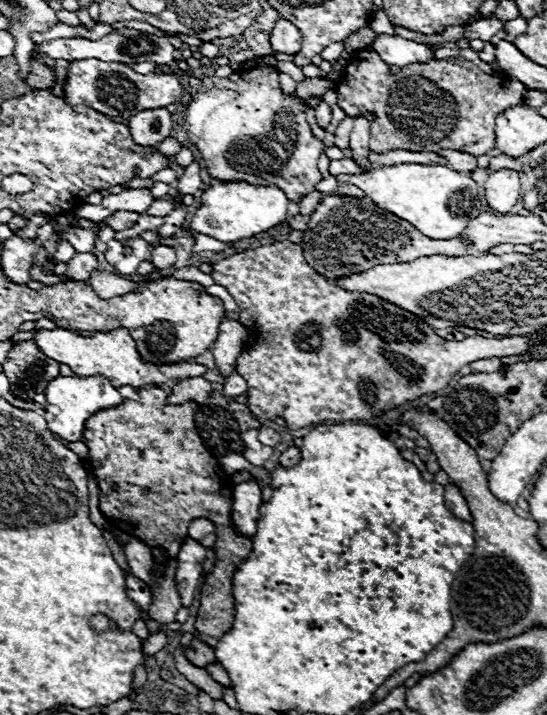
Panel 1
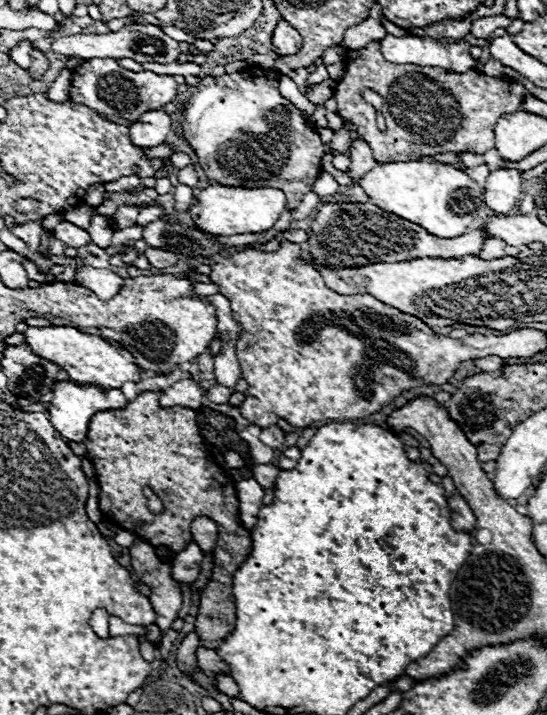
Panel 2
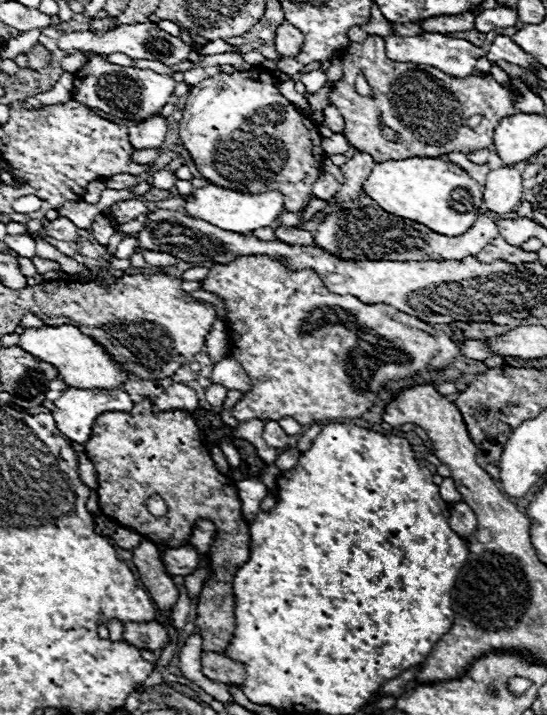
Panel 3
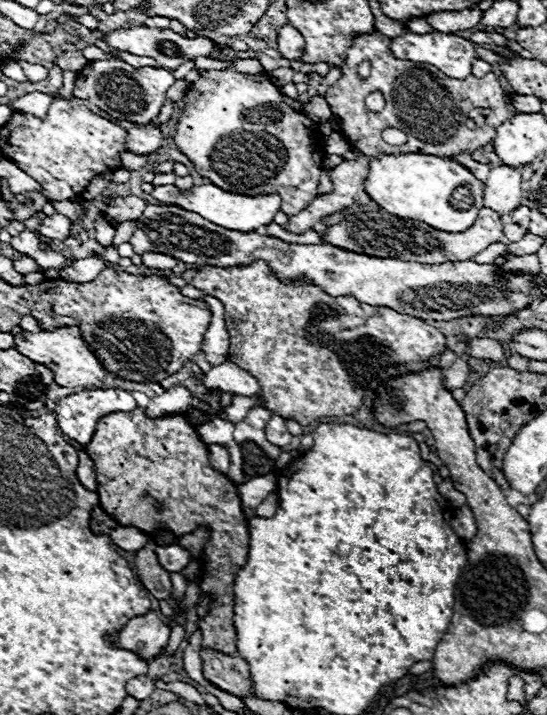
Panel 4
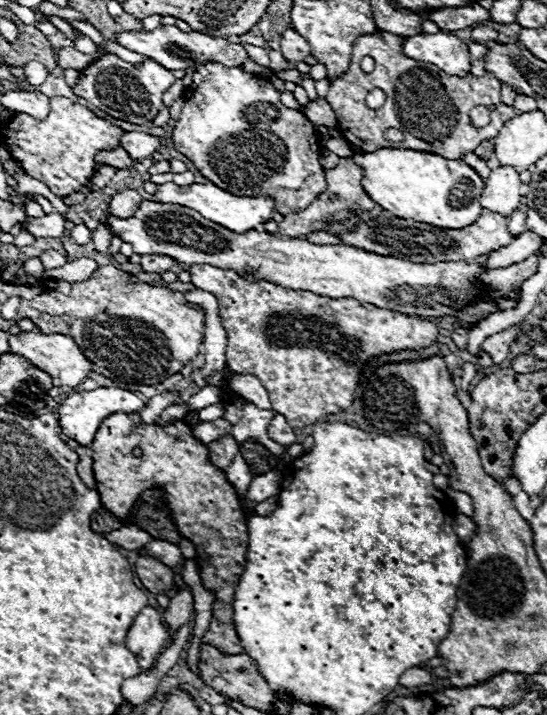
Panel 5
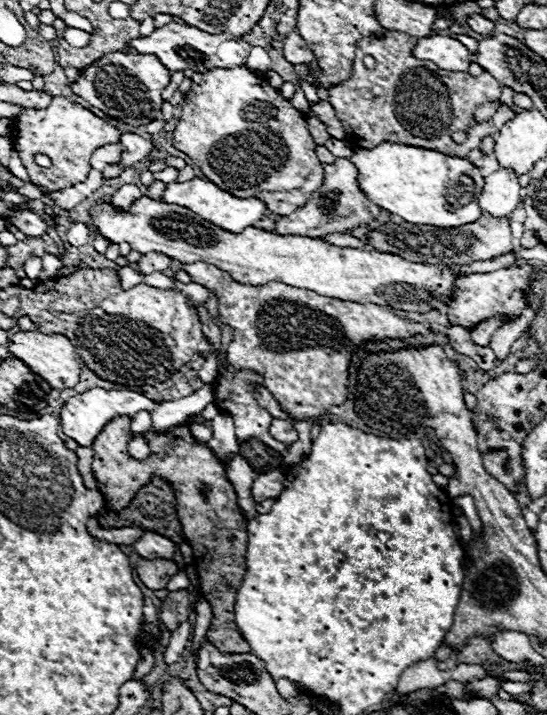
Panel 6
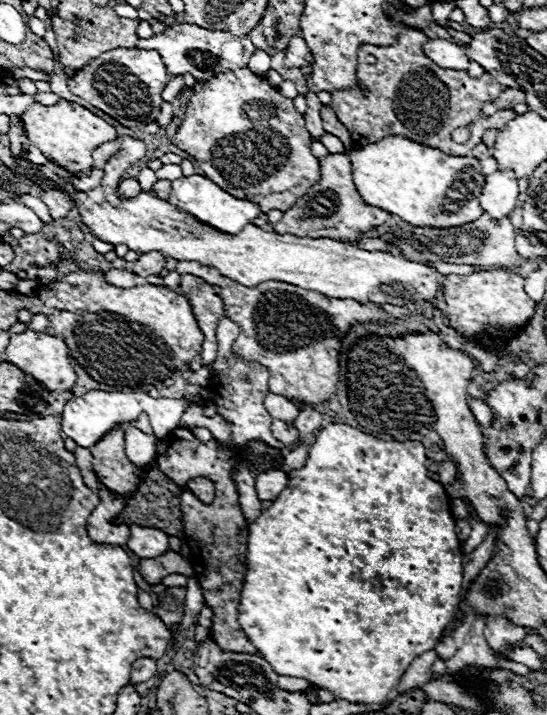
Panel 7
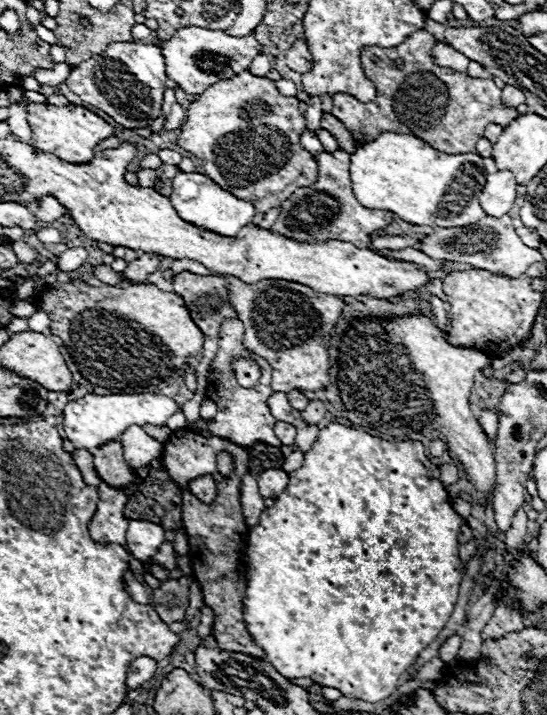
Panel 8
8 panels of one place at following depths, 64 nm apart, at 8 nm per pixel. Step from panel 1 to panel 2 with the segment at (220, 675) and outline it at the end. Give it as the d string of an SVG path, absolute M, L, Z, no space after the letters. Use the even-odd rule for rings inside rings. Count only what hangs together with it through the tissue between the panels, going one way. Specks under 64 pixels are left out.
M218 676L216 682L218 682L218 688L220 688L226 696L230 696L230 698L240 698L238 684L236 684L232 678L228 678L228 676Z

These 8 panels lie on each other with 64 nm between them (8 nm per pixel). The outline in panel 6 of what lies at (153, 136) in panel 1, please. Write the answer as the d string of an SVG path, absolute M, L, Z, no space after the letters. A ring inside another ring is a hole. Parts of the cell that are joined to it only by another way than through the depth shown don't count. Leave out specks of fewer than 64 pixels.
M130 132L122 134L120 144L122 144L120 160L144 160L152 150L150 140L144 140L144 138L140 138L136 134L130 134Z

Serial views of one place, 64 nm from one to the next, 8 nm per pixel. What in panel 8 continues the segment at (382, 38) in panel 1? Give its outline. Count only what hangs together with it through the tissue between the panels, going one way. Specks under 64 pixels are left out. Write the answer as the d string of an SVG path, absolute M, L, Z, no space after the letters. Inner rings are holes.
M436 42L432 56L434 56L434 60L436 60L438 66L450 68L450 70L454 70L454 72L466 72L466 68L468 68L468 64L470 64L470 60L468 60L464 54L456 52L454 48L450 48L450 46L444 44L444 42Z

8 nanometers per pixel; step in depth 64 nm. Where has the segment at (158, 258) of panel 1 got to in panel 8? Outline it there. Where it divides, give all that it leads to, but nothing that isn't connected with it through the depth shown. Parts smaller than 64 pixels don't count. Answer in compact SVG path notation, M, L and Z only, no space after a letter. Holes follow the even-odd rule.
M142 254L134 262L130 262L128 268L120 276L124 280L128 280L128 282L142 282L150 272L158 270L158 264L160 264L158 256L154 256L154 254Z

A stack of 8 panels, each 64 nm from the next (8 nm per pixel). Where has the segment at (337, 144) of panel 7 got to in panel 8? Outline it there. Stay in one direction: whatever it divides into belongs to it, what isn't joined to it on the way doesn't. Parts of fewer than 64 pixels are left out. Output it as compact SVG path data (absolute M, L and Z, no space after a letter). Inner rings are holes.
M324 128L316 130L316 136L318 136L318 140L320 140L320 144L322 144L324 152L334 152L334 150L338 150L338 144L336 144L334 136L332 136L330 132L326 132Z

